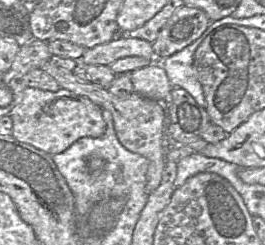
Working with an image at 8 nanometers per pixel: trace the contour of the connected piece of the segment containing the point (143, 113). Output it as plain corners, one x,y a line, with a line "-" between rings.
49,61
41,69
52,76
61,88
67,89
77,95
87,97
101,109
107,109
112,113
114,128
119,142
129,151
145,157
148,162
146,174
146,191
154,192
160,185
162,174
166,164
166,150
164,149
165,104
163,102
143,97
135,92
127,97
117,97
107,89
93,83
84,83
77,79
76,75
64,68
59,68

